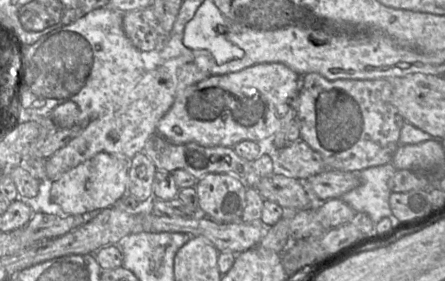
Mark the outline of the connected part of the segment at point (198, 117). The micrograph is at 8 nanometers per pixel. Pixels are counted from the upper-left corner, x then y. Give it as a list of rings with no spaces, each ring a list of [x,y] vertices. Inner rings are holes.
[[[282,63],[256,64],[238,72],[211,75],[188,86],[157,125],[157,133],[174,144],[195,142],[204,147],[234,147],[244,140],[258,142],[274,135],[301,88],[301,76]]]

